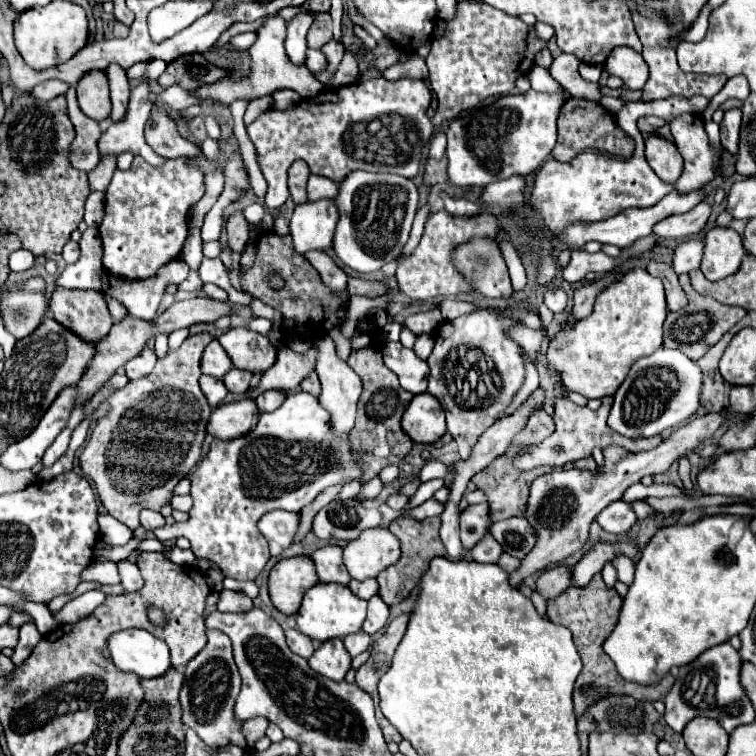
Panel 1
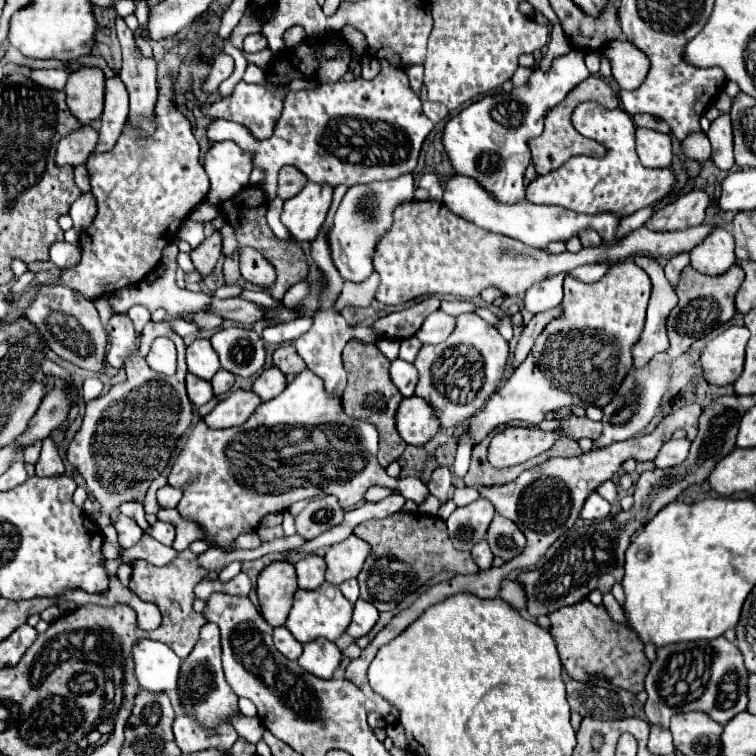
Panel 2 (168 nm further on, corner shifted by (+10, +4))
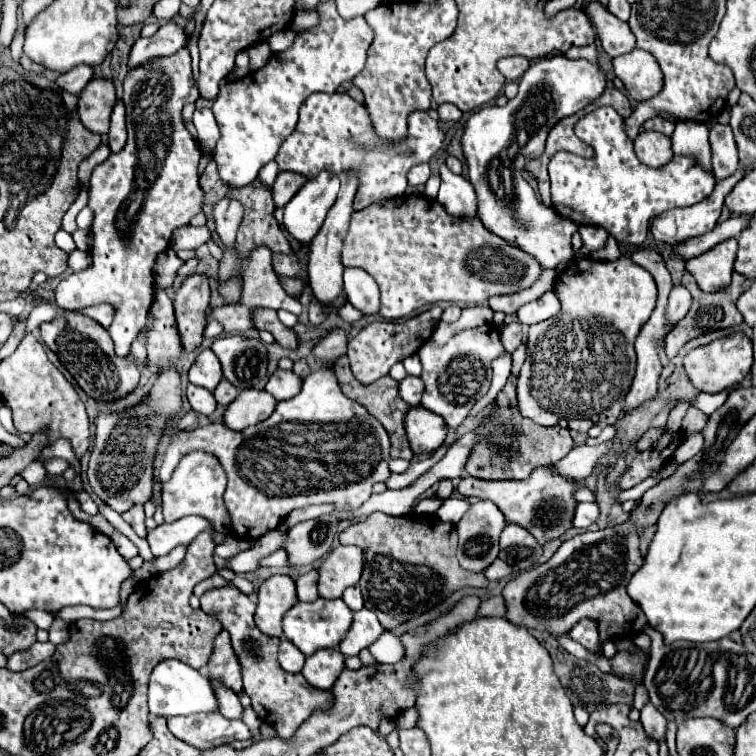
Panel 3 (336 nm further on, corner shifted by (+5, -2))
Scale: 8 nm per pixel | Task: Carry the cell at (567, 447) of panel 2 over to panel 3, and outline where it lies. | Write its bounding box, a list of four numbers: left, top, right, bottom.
[466,345,574,481]

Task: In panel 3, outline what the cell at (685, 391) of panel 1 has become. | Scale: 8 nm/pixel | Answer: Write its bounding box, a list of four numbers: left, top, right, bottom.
[554,441,614,479]

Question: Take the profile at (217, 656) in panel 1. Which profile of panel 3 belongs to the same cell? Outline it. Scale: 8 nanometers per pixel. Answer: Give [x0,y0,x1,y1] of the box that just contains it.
[204,631,242,693]

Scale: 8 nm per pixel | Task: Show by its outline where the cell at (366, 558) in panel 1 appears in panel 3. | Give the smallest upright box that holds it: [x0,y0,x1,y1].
[318,545,364,599]

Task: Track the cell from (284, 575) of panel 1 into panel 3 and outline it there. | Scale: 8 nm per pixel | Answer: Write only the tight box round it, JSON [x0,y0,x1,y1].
[256,575,298,637]

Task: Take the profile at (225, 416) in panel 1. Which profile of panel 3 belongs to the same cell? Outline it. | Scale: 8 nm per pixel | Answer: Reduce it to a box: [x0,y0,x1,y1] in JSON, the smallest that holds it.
[224,389,276,429]

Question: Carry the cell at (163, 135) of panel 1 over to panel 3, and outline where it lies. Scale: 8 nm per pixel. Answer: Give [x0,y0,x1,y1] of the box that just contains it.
[128,21,186,71]

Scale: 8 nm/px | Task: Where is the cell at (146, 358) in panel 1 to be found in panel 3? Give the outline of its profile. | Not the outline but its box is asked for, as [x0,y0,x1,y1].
[56,49,204,357]

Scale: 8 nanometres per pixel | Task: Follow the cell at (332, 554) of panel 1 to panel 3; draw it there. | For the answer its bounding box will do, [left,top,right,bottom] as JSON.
[296,569,318,601]

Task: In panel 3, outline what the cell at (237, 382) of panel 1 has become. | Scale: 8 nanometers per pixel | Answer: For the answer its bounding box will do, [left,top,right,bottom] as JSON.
[214,379,238,405]

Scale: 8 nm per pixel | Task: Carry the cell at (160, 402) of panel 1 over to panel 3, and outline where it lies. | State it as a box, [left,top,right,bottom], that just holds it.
[88,291,182,513]

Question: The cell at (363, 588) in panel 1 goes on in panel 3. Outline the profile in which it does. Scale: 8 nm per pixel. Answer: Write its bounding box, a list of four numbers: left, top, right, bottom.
[342,585,364,611]

